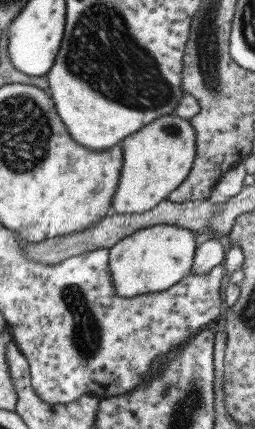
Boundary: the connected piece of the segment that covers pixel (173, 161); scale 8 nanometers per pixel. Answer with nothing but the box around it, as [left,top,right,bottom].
[111,114,195,213]

